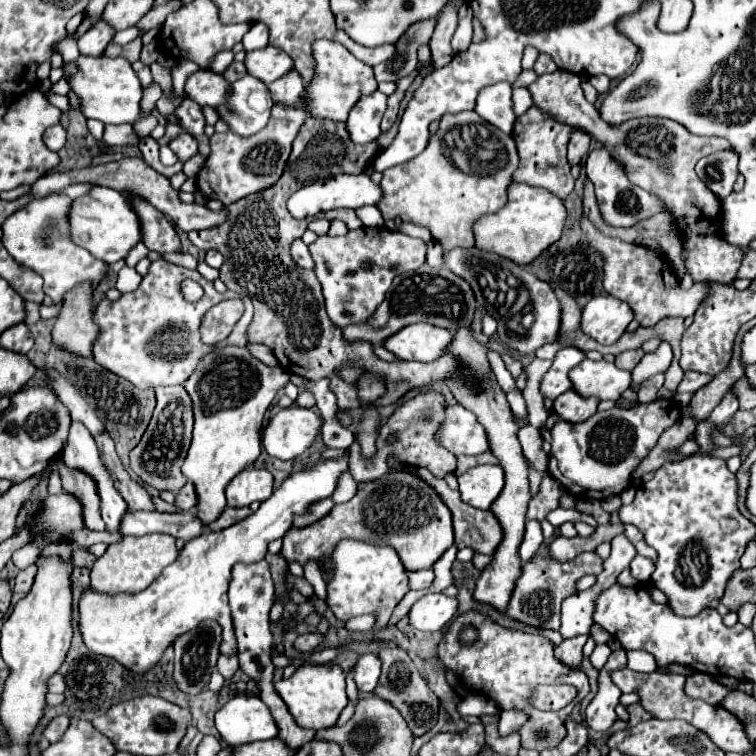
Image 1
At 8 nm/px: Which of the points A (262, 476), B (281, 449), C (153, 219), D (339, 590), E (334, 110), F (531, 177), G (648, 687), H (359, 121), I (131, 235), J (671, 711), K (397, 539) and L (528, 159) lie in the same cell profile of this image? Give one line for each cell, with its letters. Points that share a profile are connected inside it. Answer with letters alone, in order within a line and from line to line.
A
B
C
D
E
F L
G J
H
I
K

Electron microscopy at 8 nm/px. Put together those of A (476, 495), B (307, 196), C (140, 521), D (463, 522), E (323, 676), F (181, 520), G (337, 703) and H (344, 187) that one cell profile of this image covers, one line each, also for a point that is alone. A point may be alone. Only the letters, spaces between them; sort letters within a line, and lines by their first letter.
A
B H
C F
D
E G

